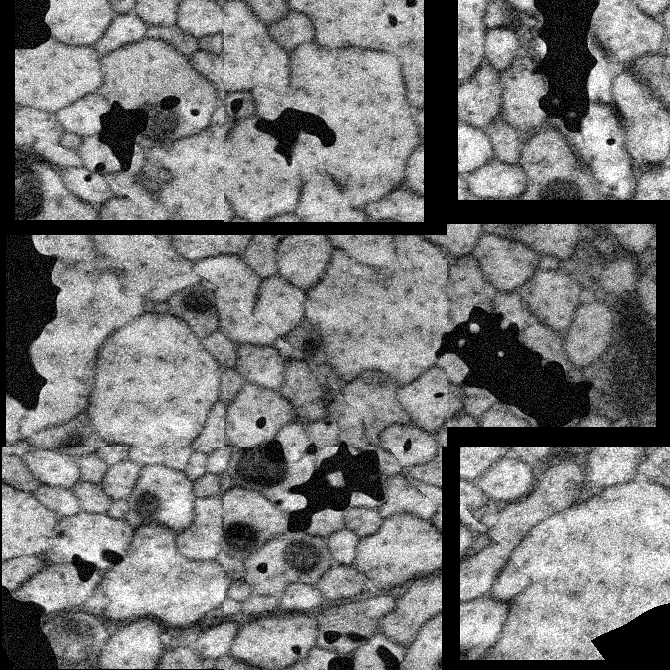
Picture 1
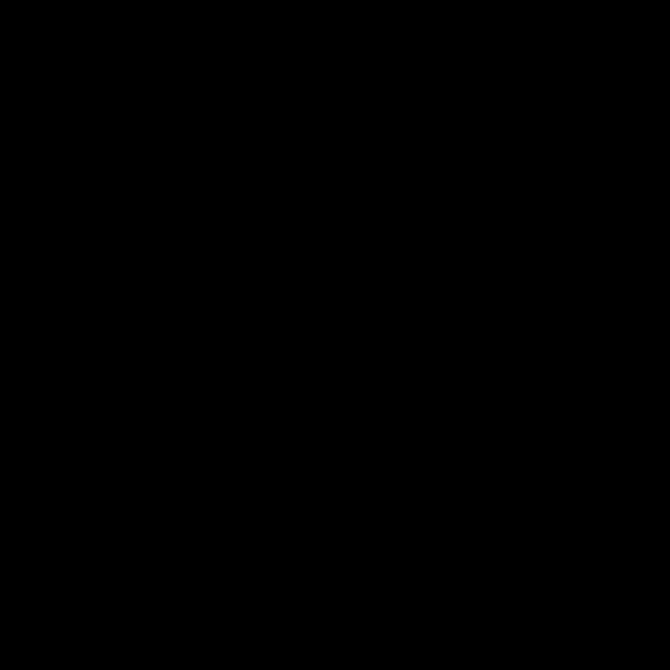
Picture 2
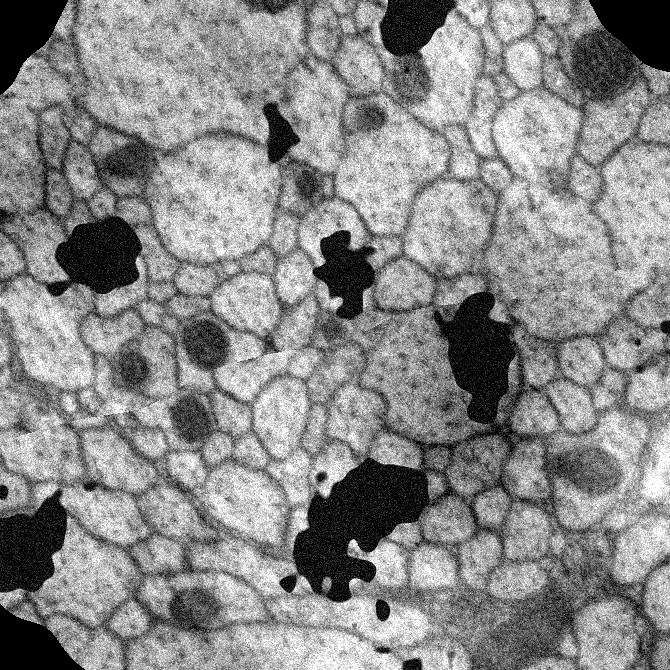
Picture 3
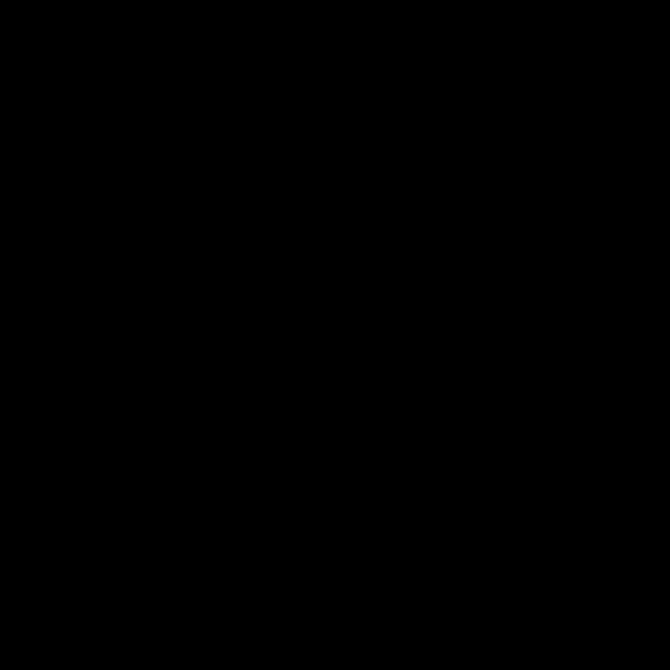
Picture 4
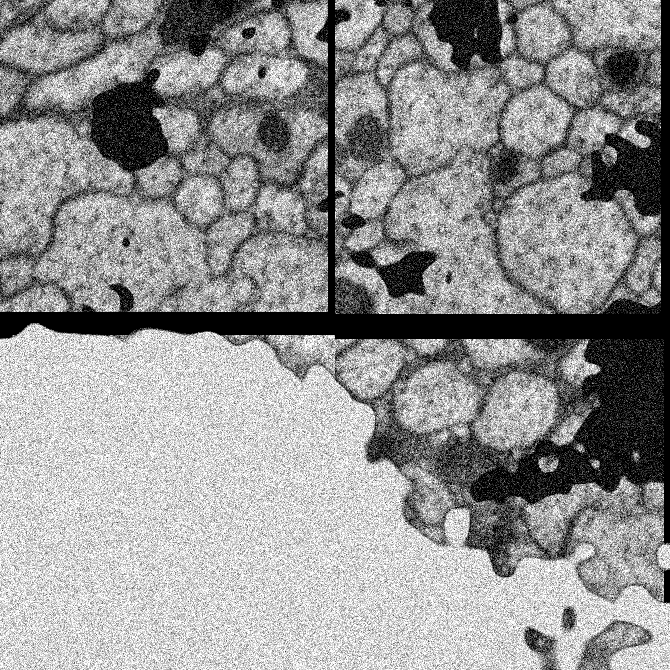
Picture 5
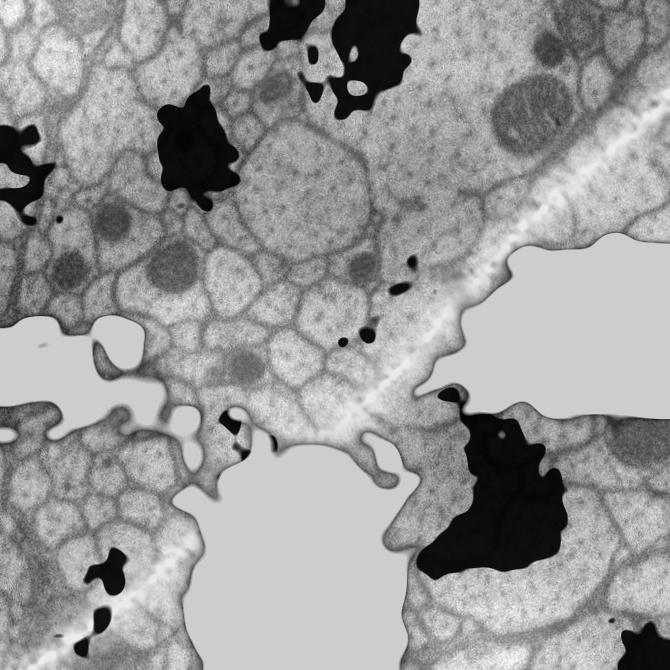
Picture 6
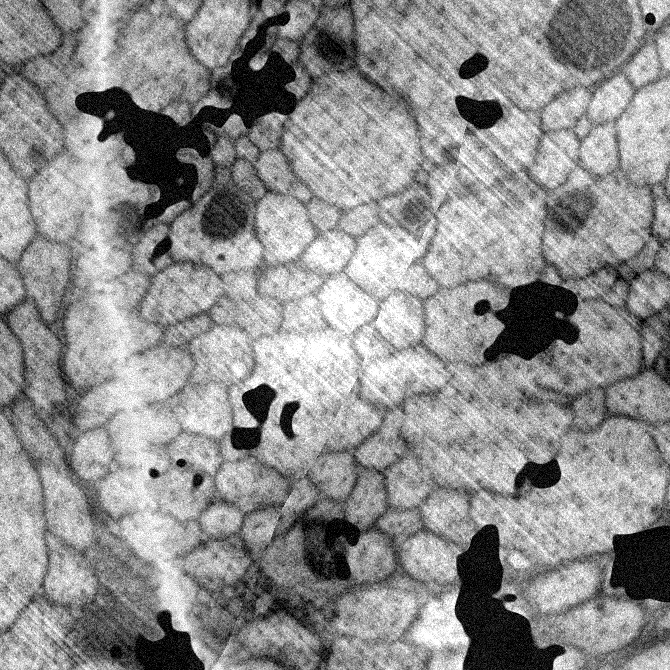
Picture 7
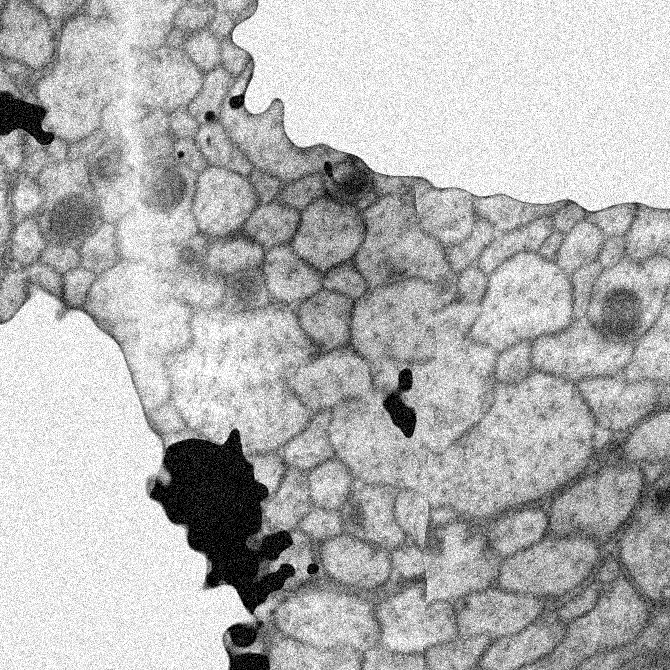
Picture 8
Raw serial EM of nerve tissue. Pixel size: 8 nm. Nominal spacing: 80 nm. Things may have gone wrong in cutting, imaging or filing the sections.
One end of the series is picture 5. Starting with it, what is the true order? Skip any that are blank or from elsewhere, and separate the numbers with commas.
5, 6, 1, 7, 3, 8

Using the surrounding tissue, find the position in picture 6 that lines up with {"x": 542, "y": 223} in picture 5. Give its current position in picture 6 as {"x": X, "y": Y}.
{"x": 325, "y": 214}

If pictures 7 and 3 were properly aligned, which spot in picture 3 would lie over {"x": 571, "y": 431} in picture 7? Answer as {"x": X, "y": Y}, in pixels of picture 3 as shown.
{"x": 596, "y": 204}

